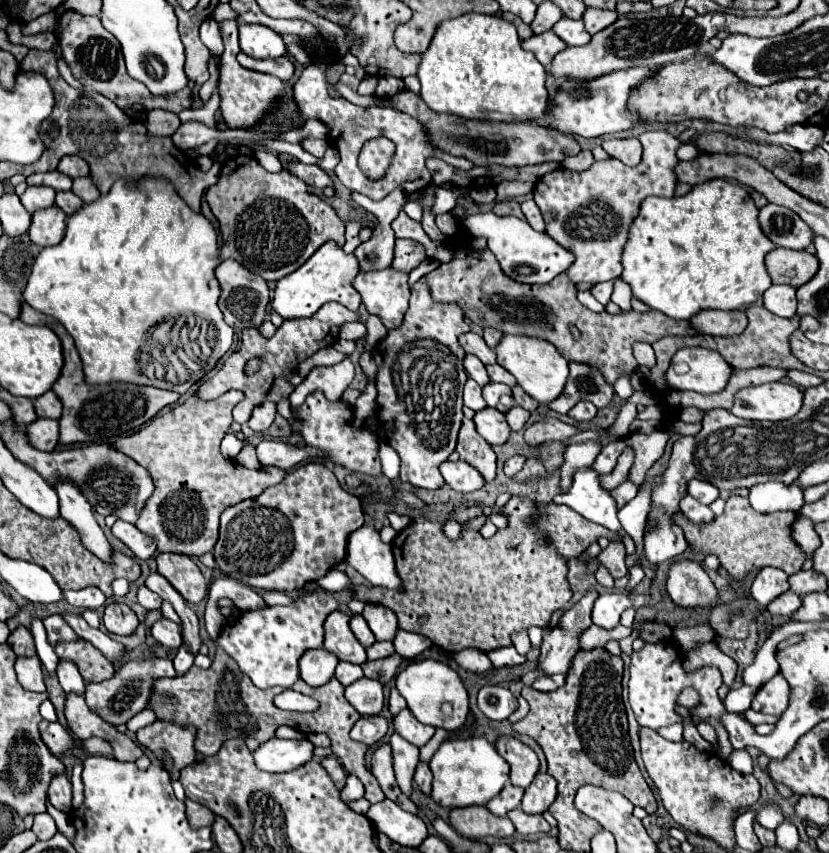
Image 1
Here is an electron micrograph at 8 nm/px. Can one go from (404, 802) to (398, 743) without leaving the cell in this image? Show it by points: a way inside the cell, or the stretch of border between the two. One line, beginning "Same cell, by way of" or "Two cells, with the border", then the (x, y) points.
Two cells, with the border (389, 744), (392, 749), (393, 767), (395, 770), (395, 777), (397, 783), (399, 784), (401, 791), (406, 796), (410, 797)

